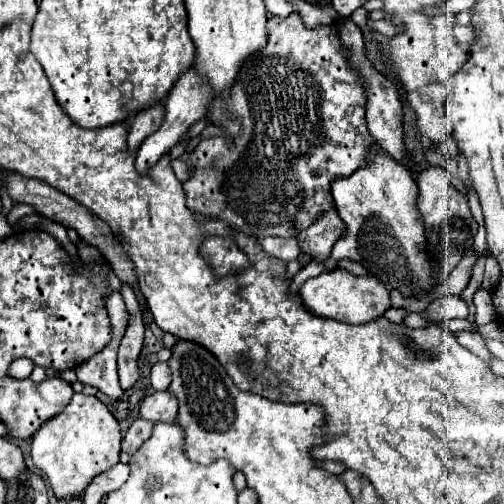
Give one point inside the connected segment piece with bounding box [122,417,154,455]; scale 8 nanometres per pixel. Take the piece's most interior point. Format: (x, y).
(141, 430)

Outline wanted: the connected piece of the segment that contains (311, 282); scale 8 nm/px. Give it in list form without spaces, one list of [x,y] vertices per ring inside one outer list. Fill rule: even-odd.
[[[334,269],[328,273],[322,273],[318,277],[308,279],[300,291],[298,291],[304,307],[318,315],[318,317],[326,317],[326,319],[336,319],[336,321],[344,321],[344,323],[352,323],[352,325],[360,325],[366,321],[372,321],[380,315],[384,315],[384,311],[390,307],[390,293],[388,289],[376,281],[372,275],[364,275],[364,277],[356,277],[344,269]]]

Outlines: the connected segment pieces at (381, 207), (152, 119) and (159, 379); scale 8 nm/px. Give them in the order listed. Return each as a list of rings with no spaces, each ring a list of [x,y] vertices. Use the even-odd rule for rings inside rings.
[[[374,143],[368,149],[364,167],[356,169],[348,177],[332,181],[334,207],[346,223],[344,235],[332,249],[332,263],[338,263],[340,259],[356,261],[376,275],[376,279],[380,279],[388,289],[398,289],[404,297],[424,297],[424,285],[432,285],[432,267],[424,255],[424,227],[420,227],[420,215],[416,215],[416,195],[418,187],[412,173]]]
[[[164,105],[152,107],[152,111],[140,111],[140,115],[136,115],[136,119],[132,119],[132,125],[128,131],[128,151],[130,153],[134,153],[140,147],[140,143],[152,131],[156,131],[156,127],[160,127],[162,117],[164,117]]]
[[[156,361],[154,367],[152,367],[152,375],[150,375],[150,381],[152,381],[152,387],[162,391],[168,387],[170,383],[170,369],[164,361]]]

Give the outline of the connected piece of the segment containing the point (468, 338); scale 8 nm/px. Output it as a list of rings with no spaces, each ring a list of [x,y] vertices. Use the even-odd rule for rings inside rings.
[[[458,331],[456,333],[456,339],[466,349],[470,349],[474,355],[478,355],[482,361],[490,361],[492,355],[488,353],[488,349],[486,349],[486,345],[484,345],[484,341],[482,341],[482,337],[478,333],[474,333],[474,331]]]

